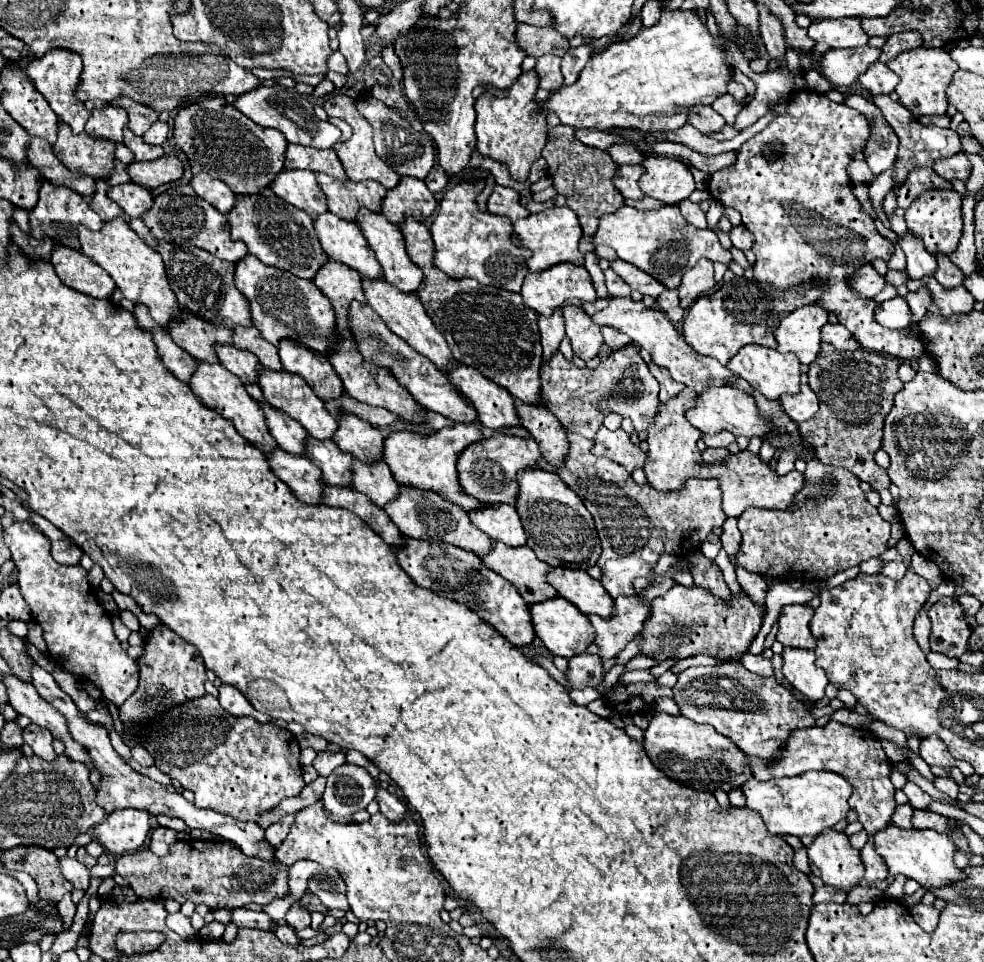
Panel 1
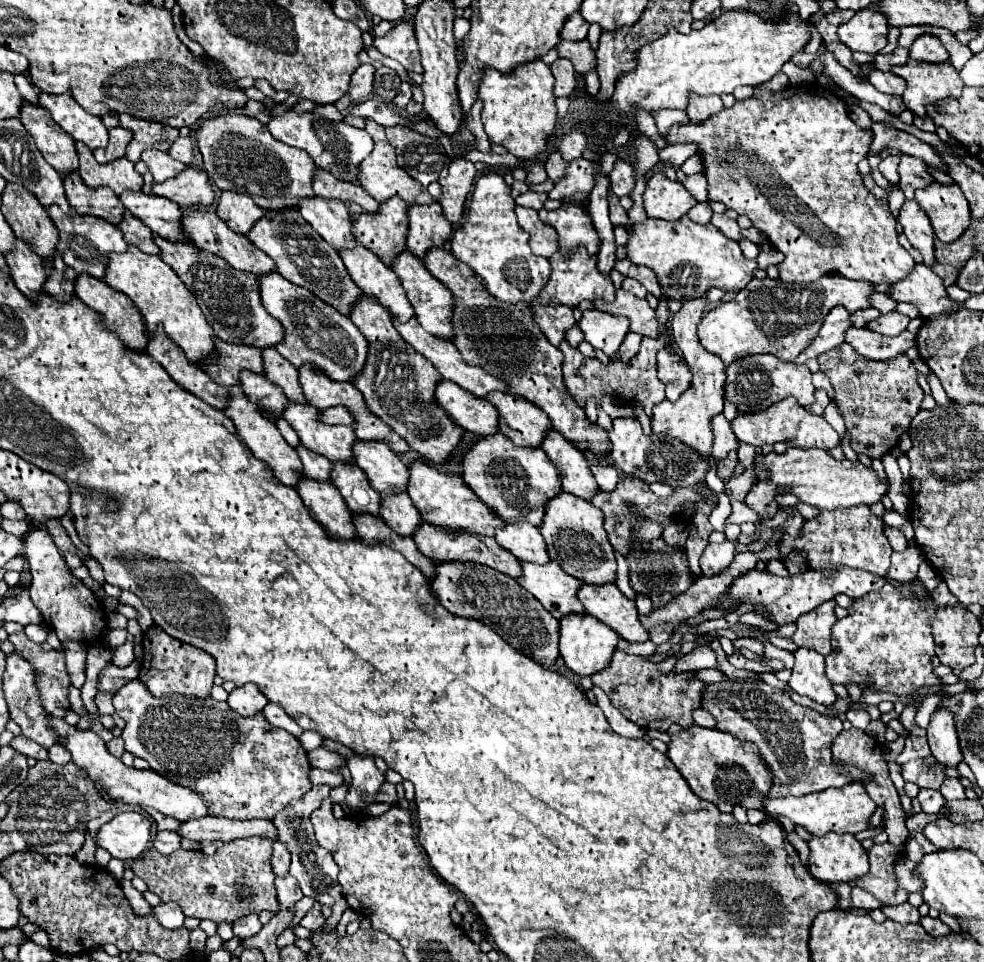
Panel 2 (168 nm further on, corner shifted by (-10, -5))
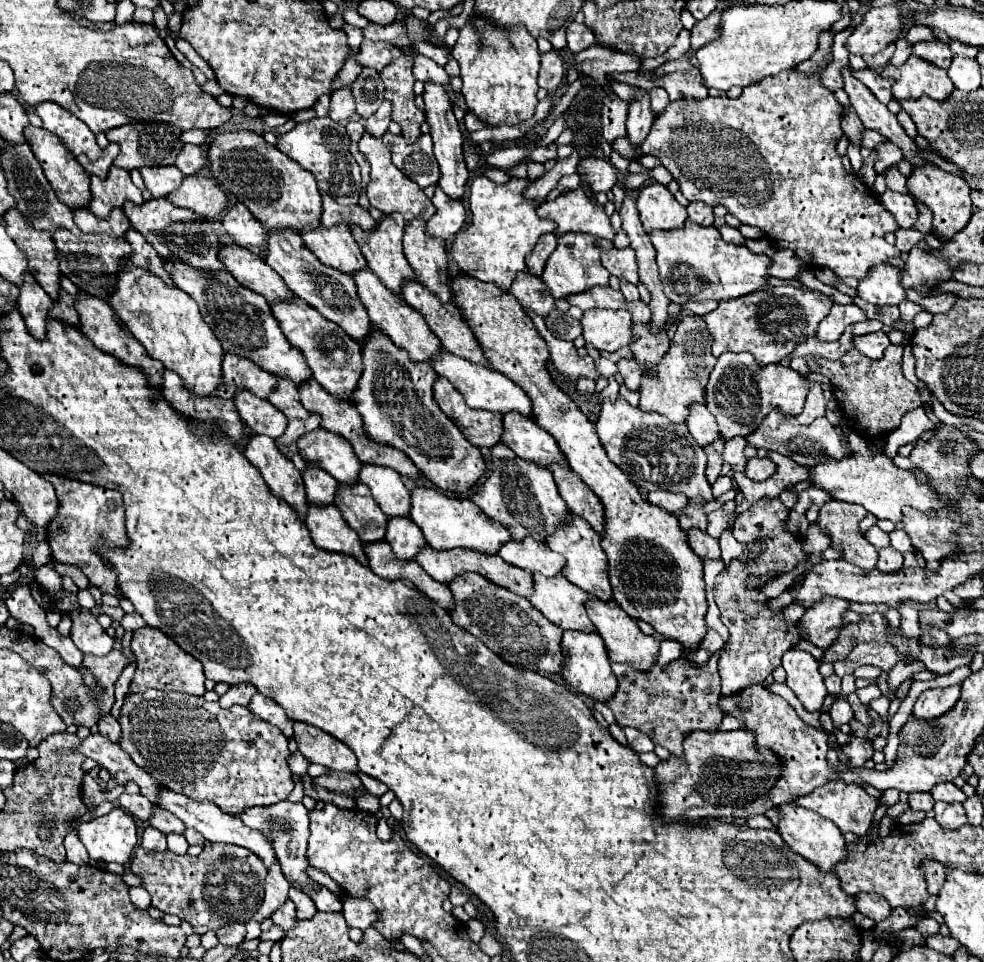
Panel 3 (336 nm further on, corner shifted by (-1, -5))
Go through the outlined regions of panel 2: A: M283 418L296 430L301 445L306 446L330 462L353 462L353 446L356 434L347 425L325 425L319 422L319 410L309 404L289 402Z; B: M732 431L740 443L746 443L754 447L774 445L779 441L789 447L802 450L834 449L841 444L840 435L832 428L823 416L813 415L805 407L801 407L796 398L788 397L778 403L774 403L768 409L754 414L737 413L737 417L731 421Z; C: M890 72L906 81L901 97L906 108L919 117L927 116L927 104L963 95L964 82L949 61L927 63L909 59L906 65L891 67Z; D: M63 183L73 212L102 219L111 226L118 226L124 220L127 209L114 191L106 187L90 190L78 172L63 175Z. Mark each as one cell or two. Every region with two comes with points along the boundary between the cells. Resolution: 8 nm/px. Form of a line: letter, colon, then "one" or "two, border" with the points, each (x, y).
A: one
B: one
C: one
D: one

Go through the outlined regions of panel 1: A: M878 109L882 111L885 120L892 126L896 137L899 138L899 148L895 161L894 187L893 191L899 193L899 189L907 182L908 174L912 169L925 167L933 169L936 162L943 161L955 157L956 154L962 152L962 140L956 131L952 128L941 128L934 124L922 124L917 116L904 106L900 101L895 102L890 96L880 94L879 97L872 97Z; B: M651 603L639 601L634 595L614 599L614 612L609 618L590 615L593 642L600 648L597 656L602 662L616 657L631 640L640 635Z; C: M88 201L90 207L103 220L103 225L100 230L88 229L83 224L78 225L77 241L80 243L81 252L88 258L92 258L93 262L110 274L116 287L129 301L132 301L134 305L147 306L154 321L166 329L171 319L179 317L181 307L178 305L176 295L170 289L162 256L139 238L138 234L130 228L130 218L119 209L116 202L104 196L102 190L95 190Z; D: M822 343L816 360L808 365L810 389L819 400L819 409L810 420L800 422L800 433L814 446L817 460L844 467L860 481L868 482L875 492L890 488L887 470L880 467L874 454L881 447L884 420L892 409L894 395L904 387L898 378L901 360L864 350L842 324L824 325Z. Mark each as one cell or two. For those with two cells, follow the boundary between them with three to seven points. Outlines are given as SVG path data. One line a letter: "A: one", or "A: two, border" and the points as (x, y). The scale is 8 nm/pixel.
A: one
B: one
C: two, border (103, 221), (115, 216), (122, 216), (128, 222)
D: two, border (822, 343), (827, 342), (840, 350), (860, 348)

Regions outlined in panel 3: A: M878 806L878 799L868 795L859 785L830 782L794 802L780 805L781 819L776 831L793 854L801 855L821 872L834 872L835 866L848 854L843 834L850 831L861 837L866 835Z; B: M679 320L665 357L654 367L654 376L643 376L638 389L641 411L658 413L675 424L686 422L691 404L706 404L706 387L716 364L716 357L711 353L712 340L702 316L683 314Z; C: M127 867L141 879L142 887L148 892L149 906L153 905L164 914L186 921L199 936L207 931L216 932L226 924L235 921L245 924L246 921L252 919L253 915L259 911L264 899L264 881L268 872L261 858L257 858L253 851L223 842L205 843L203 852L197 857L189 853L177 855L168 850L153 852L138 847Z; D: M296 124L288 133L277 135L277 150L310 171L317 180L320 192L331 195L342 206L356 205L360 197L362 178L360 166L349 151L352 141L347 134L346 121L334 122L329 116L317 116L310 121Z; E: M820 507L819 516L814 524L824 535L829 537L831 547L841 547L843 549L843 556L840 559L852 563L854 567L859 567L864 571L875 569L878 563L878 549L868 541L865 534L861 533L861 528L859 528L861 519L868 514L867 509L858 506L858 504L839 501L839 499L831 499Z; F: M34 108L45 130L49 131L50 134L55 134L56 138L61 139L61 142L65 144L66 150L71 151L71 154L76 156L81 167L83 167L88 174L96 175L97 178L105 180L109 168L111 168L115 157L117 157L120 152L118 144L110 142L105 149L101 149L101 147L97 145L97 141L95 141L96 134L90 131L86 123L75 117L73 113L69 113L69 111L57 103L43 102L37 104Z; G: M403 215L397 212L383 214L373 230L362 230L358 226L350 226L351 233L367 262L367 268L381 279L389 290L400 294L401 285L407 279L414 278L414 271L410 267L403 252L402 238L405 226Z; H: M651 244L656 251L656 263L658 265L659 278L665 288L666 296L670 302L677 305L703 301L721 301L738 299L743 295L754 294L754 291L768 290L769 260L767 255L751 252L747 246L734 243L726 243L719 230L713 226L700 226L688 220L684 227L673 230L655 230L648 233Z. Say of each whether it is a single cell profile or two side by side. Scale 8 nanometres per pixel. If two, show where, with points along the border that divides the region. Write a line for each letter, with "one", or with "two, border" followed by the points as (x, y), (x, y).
A: two, border (794, 801), (796, 804), (804, 806), (831, 821), (843, 833)
B: one
C: one
D: one
E: one
F: two, border (102, 149), (101, 154), (94, 160), (91, 160), (84, 153), (76, 156)
G: one
H: one

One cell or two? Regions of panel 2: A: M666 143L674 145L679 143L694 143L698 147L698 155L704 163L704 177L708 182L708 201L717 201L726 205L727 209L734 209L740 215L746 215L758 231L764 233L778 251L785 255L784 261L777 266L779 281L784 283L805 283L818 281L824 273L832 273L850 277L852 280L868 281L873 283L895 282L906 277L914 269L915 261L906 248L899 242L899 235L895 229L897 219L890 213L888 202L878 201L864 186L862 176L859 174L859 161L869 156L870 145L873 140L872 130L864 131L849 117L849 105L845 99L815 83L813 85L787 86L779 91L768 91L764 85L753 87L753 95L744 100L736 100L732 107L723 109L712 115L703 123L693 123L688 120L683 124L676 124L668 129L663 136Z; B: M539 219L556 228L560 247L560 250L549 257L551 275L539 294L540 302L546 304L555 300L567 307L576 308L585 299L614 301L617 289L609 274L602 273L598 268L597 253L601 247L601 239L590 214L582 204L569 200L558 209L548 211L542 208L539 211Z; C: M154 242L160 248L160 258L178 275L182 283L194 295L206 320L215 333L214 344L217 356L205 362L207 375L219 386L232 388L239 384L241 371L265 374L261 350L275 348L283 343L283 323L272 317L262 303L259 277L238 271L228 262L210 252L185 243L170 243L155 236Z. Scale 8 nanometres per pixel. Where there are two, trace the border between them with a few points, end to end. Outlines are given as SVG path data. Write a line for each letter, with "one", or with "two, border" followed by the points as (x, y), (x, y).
A: one
B: two, border (560, 250), (573, 249), (581, 244), (590, 254), (596, 255)
C: two, border (215, 338), (217, 337), (235, 344), (255, 346), (260, 350)

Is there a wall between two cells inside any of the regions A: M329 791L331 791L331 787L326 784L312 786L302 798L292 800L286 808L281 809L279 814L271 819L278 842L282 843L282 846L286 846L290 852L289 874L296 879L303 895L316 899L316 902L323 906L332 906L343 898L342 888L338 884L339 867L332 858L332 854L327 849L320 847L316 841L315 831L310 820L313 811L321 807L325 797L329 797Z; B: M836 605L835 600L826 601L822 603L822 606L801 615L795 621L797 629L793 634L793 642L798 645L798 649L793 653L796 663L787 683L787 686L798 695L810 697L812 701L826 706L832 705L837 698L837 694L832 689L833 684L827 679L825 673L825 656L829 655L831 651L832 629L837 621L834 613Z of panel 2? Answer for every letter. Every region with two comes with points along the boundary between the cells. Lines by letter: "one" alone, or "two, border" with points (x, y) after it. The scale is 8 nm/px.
A: one
B: two, border (798, 648), (800, 646), (812, 648), (824, 656)

